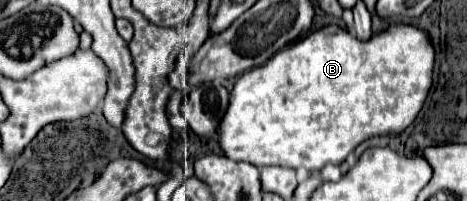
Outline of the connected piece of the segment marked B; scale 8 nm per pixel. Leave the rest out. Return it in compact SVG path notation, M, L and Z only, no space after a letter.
M391 21L369 41L359 41L353 33L327 25L237 79L229 109L219 125L219 145L229 159L247 161L255 167L279 165L321 171L329 163L341 165L359 143L379 135L399 137L417 119L433 85L433 69L435 47L429 33L419 27Z

